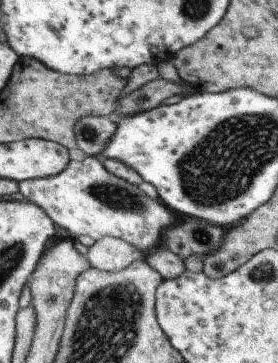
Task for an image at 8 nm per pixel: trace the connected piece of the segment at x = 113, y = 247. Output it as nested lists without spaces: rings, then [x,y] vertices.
[[[106,237],[96,241],[86,255],[92,267],[110,272],[124,270],[134,261],[146,256],[144,252],[118,237]]]

